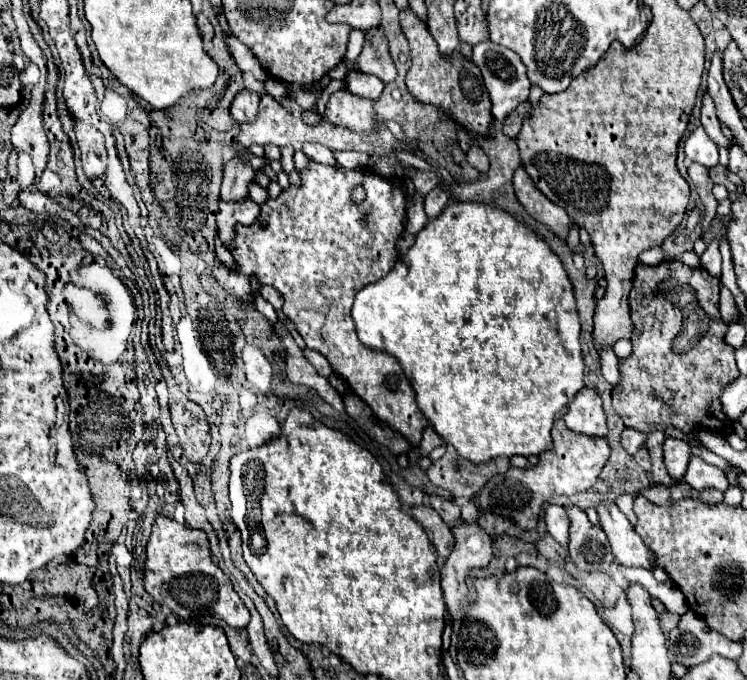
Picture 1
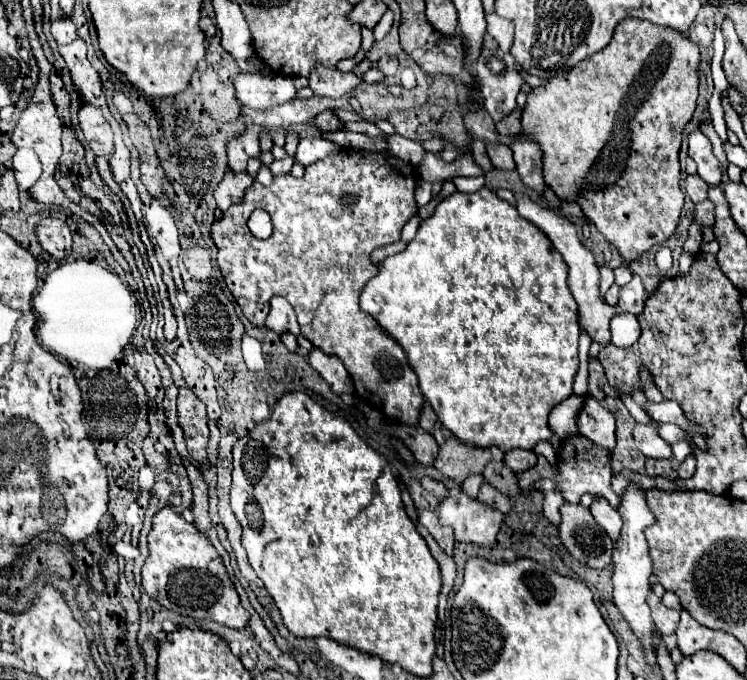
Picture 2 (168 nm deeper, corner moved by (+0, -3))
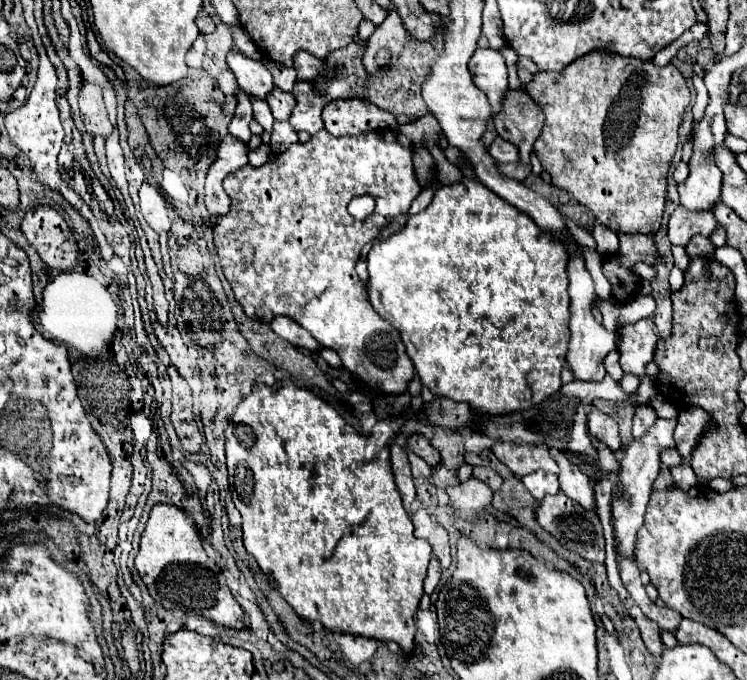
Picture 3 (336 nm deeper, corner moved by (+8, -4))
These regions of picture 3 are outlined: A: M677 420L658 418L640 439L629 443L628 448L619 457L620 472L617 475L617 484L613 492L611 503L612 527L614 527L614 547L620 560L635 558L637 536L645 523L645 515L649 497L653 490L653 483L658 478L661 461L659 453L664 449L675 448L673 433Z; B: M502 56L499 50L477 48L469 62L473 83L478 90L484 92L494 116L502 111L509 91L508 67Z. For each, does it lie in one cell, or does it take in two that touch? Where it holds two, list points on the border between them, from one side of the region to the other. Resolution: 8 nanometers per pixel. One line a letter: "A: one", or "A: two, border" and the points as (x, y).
A: one
B: one

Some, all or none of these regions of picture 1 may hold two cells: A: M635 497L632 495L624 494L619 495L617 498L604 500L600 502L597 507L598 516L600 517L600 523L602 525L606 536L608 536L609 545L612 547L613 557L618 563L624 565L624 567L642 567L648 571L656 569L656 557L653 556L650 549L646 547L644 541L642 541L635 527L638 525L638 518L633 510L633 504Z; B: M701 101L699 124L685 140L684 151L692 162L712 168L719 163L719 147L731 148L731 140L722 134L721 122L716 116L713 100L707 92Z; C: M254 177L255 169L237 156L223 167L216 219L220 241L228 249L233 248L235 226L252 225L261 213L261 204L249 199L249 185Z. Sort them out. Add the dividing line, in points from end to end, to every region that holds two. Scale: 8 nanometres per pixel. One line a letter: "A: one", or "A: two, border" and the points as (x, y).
A: two, border (613, 500), (623, 514), (634, 527)
B: two, border (699, 123), (708, 135), (719, 146)
C: two, border (248, 198), (245, 197), (240, 201), (220, 201)

